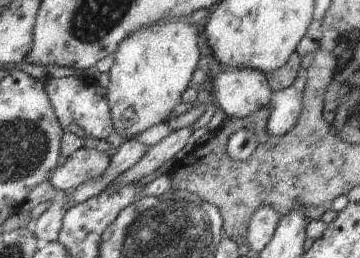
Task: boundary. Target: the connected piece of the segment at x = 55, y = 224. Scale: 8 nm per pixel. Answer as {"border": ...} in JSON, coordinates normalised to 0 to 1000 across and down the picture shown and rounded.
{"border":[[[178,744],[164,748],[133,810],[103,845],[94,915],[128,938],[156,934],[175,872],[178,833],[200,795],[203,783],[189,764],[178,764]]]}

